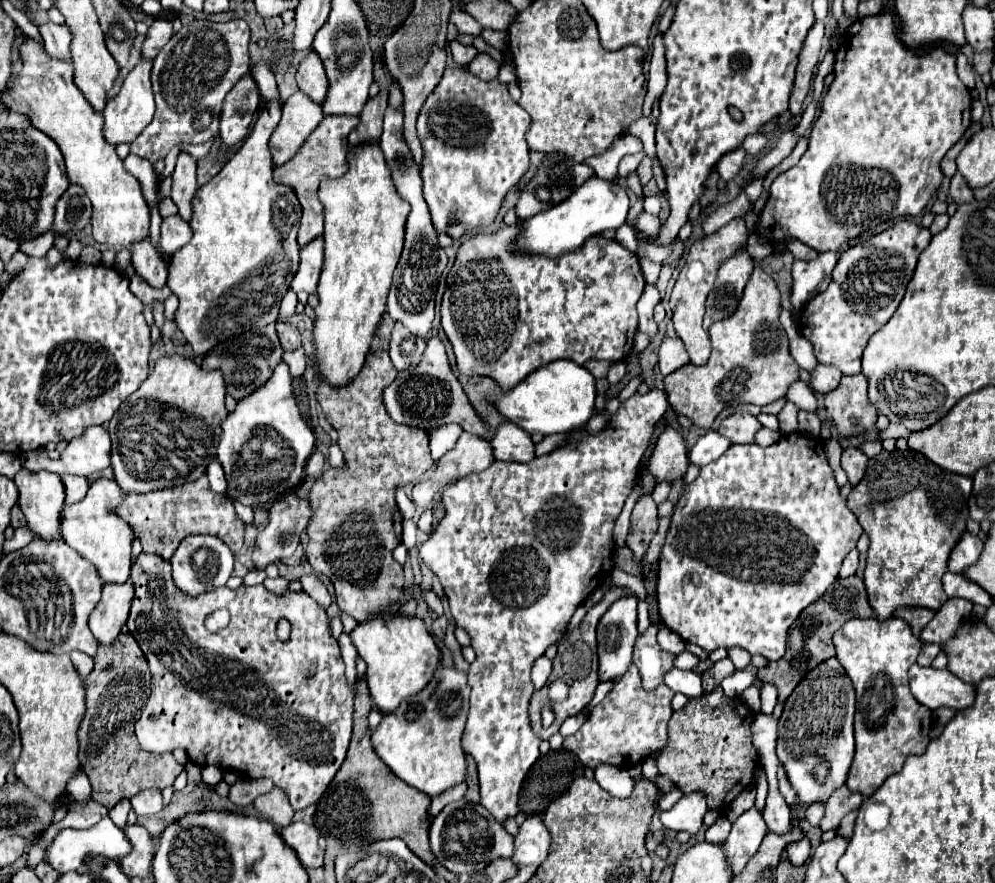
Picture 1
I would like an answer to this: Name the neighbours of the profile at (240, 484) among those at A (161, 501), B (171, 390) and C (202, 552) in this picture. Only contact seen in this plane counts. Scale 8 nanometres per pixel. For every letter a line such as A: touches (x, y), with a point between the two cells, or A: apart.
A: touches (228, 497)
B: touches (220, 435)
C: apart

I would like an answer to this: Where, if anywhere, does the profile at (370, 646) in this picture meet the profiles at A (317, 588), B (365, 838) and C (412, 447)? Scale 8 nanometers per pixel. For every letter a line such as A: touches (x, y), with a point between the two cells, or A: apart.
A: apart
B: touches (368, 691)
C: touches (375, 617)

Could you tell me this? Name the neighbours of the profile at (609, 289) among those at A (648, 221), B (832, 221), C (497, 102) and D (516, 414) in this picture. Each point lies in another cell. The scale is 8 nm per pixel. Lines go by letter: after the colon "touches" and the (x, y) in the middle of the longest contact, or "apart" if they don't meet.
A: apart
B: apart
C: touches (472, 234)
D: touches (543, 366)

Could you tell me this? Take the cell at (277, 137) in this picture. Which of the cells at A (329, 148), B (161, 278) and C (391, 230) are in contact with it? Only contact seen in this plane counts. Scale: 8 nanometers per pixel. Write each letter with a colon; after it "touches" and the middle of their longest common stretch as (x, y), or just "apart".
A: touches (302, 144)
B: apart
C: apart

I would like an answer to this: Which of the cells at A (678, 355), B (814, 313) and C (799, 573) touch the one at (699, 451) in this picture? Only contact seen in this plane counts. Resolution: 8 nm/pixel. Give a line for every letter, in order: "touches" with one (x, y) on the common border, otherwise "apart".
A: apart
B: apart
C: touches (718, 458)

